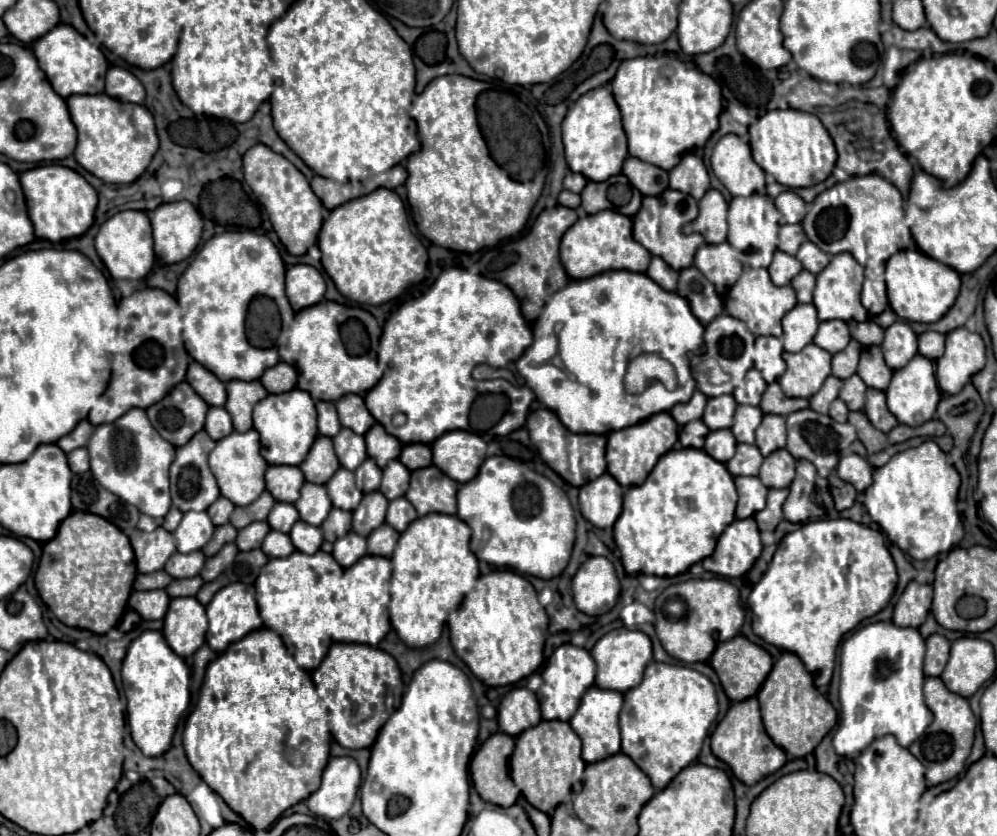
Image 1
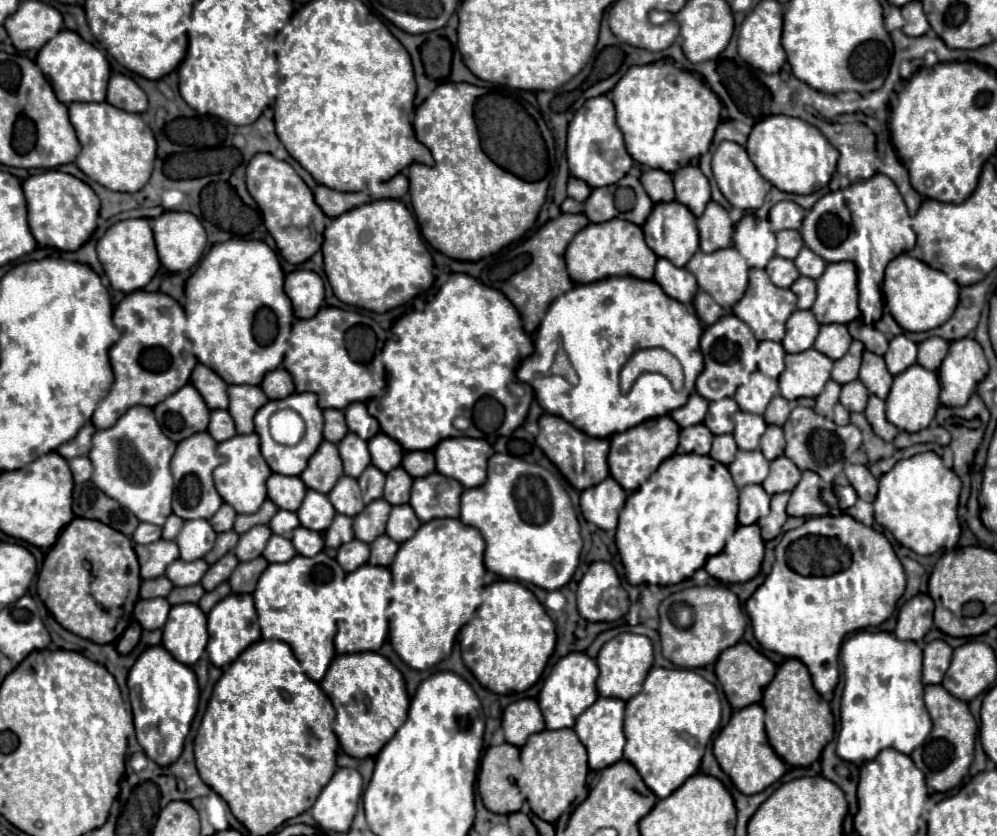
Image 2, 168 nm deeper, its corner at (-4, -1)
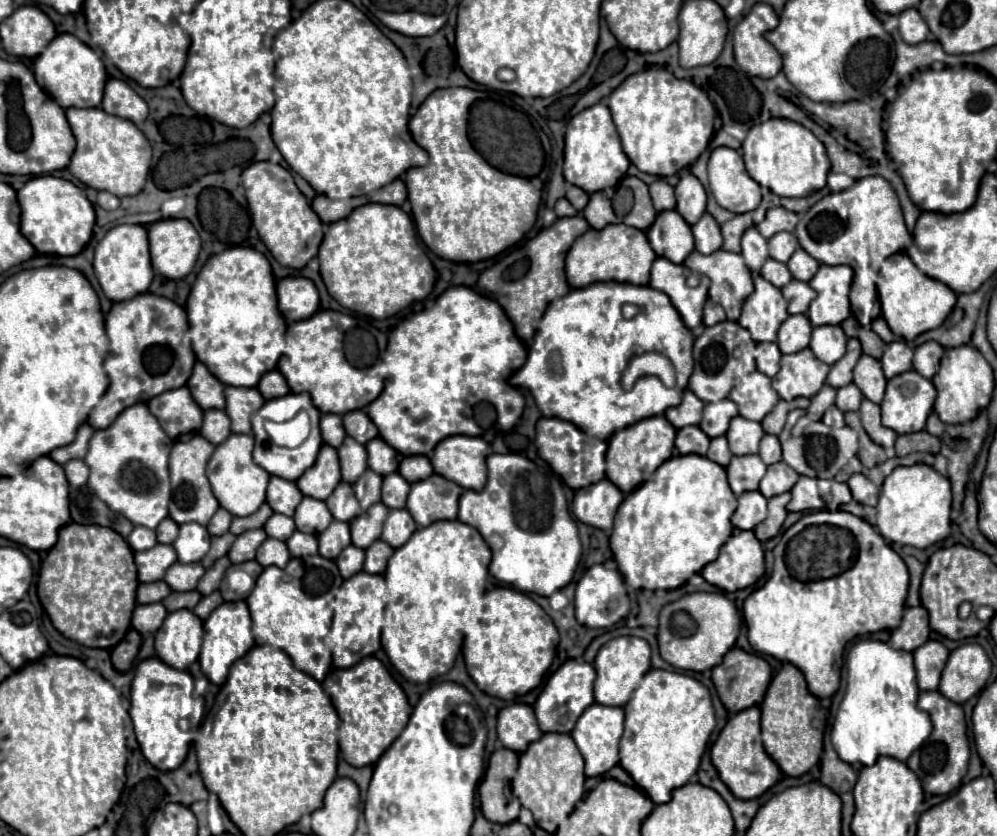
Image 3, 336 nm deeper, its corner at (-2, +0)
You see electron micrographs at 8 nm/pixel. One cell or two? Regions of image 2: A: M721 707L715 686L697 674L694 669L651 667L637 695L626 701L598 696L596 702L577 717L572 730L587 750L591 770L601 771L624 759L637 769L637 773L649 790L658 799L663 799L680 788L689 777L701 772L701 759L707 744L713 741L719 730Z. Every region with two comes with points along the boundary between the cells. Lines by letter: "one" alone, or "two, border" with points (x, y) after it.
A: two, border (626, 701), (623, 713), (623, 734), (625, 738), (622, 749), (623, 758)

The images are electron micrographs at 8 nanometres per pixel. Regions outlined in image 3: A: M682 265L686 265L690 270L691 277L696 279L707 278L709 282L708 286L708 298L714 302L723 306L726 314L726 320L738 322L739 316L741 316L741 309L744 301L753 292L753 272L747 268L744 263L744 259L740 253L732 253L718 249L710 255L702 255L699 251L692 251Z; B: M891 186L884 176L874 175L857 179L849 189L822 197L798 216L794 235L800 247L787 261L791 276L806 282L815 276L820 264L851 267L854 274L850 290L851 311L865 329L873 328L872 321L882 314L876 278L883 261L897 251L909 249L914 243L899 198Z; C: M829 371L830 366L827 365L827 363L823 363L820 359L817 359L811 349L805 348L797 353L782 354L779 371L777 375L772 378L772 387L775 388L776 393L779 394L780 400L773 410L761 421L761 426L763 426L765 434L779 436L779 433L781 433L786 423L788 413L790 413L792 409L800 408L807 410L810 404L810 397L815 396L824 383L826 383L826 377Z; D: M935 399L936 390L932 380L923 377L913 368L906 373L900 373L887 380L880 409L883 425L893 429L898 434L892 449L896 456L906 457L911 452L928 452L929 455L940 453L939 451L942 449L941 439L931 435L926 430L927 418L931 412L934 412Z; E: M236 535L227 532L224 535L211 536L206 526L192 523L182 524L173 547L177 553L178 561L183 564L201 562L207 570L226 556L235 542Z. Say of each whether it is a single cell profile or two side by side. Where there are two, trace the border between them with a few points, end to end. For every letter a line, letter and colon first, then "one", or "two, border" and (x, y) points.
A: one
B: two, border (800, 246), (810, 254), (820, 263)
C: two, border (809, 398), (797, 396), (790, 400), (780, 399)
D: two, border (925, 430), (919, 429), (915, 432), (898, 435)
E: two, border (212, 536), (209, 547), (200, 561)

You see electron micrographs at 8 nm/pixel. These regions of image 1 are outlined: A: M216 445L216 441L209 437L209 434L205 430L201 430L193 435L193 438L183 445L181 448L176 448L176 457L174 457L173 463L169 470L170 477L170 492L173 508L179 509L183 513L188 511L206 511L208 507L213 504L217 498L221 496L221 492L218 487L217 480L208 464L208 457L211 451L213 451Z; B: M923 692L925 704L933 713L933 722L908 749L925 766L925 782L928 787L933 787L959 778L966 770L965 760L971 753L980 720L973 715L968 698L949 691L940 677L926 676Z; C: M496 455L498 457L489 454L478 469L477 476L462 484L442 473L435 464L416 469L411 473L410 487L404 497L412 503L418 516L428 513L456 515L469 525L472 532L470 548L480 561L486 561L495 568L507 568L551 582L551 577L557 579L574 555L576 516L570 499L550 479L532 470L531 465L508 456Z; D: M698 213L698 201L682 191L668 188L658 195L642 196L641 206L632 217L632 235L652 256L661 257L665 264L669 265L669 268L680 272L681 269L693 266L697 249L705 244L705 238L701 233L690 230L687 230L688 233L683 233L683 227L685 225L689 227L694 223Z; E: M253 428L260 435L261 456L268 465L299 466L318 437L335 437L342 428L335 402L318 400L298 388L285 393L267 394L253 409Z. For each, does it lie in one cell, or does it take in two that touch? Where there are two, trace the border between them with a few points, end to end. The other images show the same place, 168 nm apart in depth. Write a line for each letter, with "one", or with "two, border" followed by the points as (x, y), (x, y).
A: one
B: one
C: two, border (460, 484), (457, 487), (455, 496), (456, 514)
D: one
E: two, border (315, 402), (316, 418), (318, 433)

